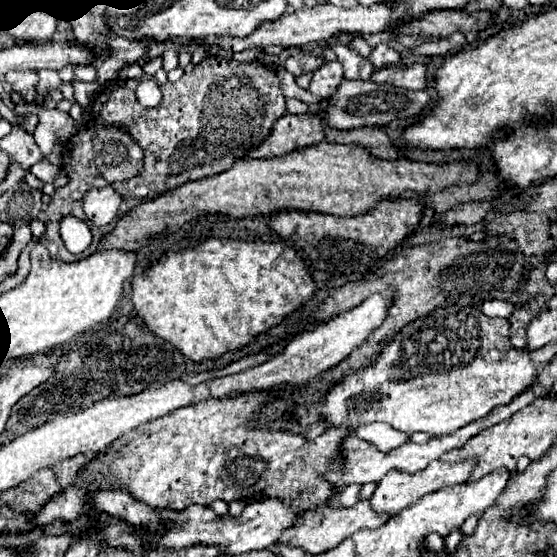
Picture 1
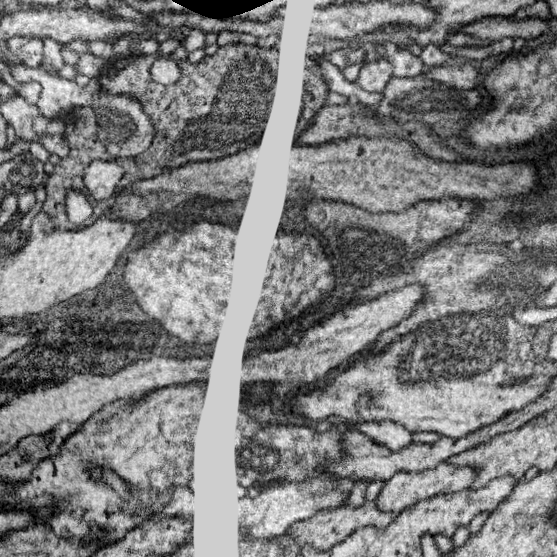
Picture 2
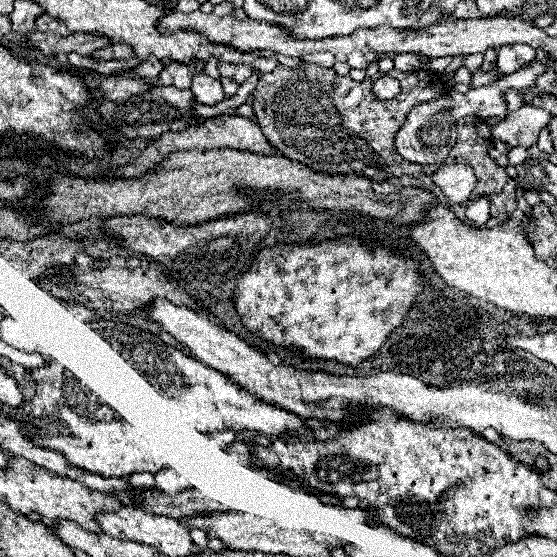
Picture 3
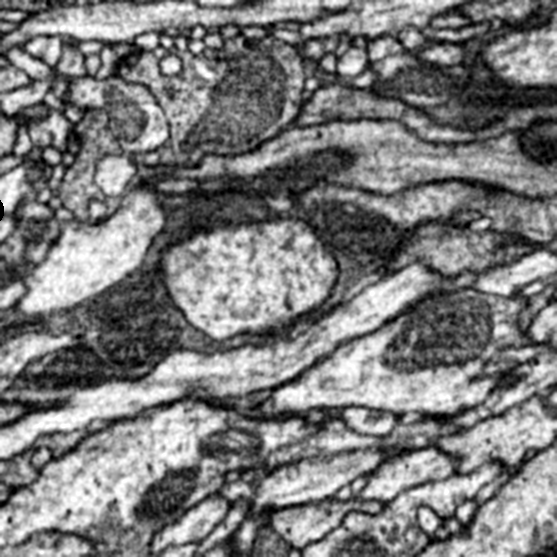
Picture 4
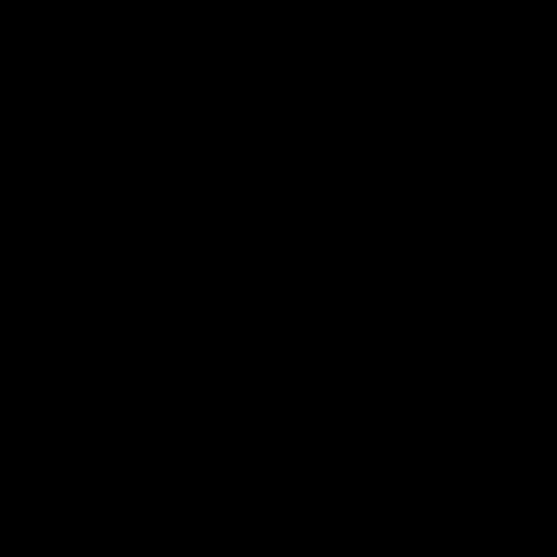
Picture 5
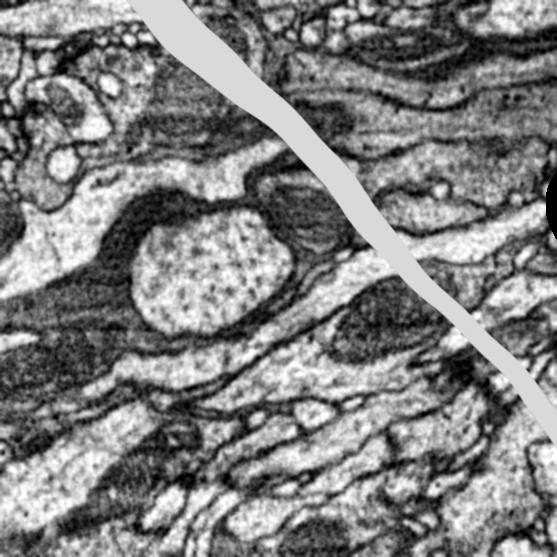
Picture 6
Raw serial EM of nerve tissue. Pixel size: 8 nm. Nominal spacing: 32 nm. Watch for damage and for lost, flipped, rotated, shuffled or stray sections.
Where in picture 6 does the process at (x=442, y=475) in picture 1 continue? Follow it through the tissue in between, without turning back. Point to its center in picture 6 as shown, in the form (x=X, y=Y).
(x=377, y=454)

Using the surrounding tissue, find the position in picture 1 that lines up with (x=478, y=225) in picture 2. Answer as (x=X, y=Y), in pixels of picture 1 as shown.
(x=435, y=222)

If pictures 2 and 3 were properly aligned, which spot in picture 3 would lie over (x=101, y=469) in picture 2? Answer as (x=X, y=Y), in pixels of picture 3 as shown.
(x=462, y=478)

